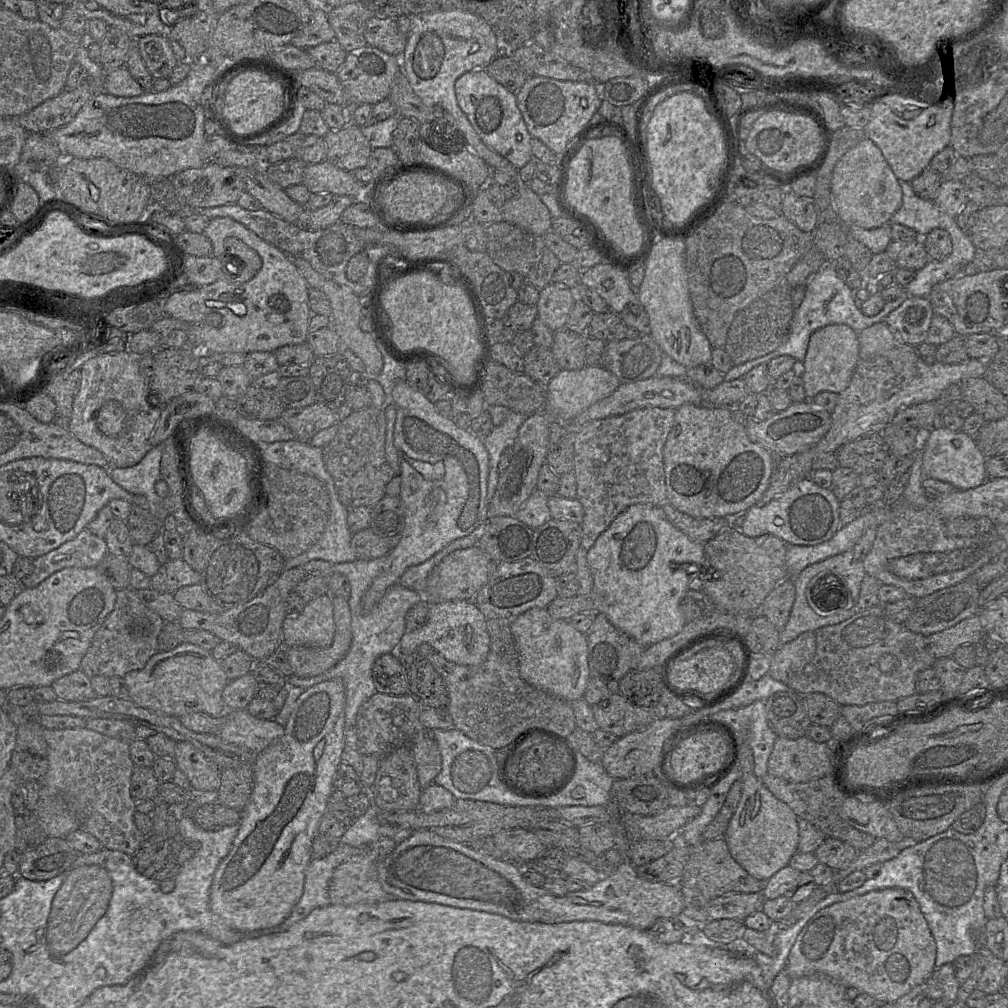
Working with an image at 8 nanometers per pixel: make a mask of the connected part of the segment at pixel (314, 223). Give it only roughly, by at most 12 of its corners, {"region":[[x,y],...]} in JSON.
{"region":[[334,196],[324,207],[305,207],[295,224],[311,230],[339,222],[355,200]]}

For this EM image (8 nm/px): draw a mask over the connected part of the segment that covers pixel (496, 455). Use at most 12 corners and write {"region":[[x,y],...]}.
{"region":[[510,411],[483,438],[489,454],[487,501],[498,484],[498,464],[528,416]]}

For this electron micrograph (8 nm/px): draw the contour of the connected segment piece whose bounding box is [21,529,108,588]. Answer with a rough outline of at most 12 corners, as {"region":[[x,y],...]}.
{"region":[[87,530],[33,560],[21,581],[34,588],[64,568],[96,567],[108,553]]}

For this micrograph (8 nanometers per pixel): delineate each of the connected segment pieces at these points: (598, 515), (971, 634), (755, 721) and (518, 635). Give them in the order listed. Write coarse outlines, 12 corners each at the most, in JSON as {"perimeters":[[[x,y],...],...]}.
{"perimeters":[[[640,408],[574,434],[587,553],[636,504],[666,503],[663,448],[676,409]],[[979,615],[925,637],[935,658],[949,658],[961,645],[982,643]],[[764,700],[719,711],[739,744],[749,737],[754,773],[767,775],[778,736],[767,724]],[[532,608],[510,623],[523,680],[567,702],[591,677],[586,634]]]}

